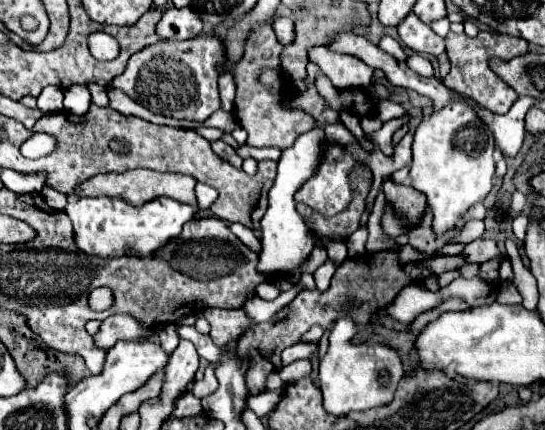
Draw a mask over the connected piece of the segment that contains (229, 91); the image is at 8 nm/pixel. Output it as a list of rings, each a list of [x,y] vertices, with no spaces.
[[[223,73],[219,77],[219,97],[221,97],[221,109],[231,111],[233,109],[233,97],[235,97],[235,83],[231,73]]]

